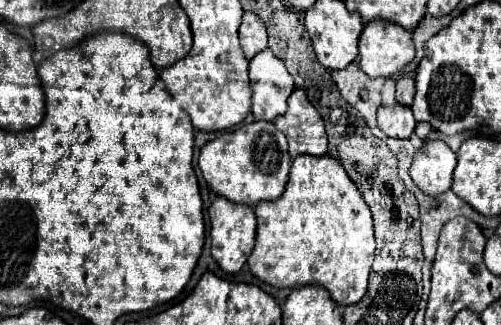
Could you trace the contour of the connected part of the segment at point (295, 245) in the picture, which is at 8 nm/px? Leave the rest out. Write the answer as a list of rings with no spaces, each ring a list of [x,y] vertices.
[[[294,158],[284,194],[274,202],[258,202],[254,212],[258,230],[248,266],[256,278],[276,288],[320,284],[340,306],[366,294],[376,250],[372,214],[336,158]]]

